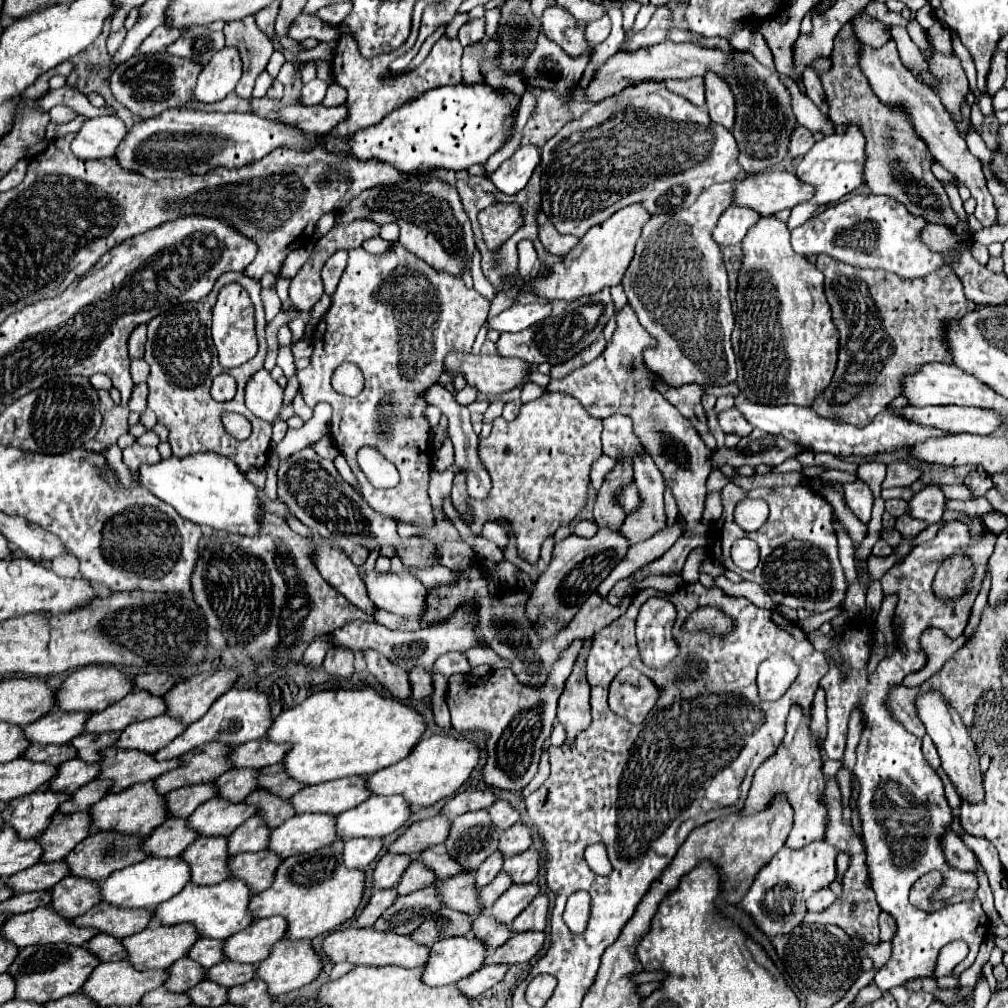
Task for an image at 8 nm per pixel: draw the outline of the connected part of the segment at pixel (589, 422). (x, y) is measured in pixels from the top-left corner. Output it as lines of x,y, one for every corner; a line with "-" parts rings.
544,391
540,399
522,405
514,421
498,417
490,437
480,439
478,453
492,479
492,491
482,501
472,499
466,491
466,475
458,469
452,487
454,509
472,515
472,529
498,519
510,523
520,545
518,555
536,565
542,541
552,537
560,525
568,525
586,503
590,467
602,455
600,433
602,421
590,417
574,397

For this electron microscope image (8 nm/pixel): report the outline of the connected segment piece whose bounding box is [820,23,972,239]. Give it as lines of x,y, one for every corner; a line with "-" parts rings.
846,23
834,39
832,49
832,69
820,75
820,81
826,91
826,99
830,105
830,119
836,125
854,123
862,127
866,135
866,167
864,167
864,181
874,195
886,195
902,203
912,215
918,215
934,225
944,225
954,229
962,239
970,239
972,231
966,221
960,221
954,213
948,195
942,183
930,171
932,155
922,139
918,139
908,123
908,117
900,109
890,109
878,101
872,93
866,77
858,67
858,37
852,31
852,23

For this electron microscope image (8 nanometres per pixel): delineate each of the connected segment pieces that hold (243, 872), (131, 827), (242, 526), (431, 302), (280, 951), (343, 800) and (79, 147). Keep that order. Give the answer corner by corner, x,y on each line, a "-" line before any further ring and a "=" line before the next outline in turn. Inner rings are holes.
256,851
256,853
238,853
230,859
232,879
244,879
250,883
252,891
260,893
274,881
274,875
284,857
274,855
272,851
=
154,781
138,783
134,787
128,787
118,793
108,793
104,799
100,799
92,809
92,827
100,831
120,831
120,833
140,833
140,835
150,835
154,827
160,827
168,819
168,809
166,809
166,795
158,793
154,787
=
198,453
198,455
186,455
186,457
170,457
162,459
154,465
142,465
138,471
138,481
158,499
172,505
180,517
212,527
222,529
246,537
256,537
260,523
258,517
262,513
260,501
258,501
258,489
238,471
238,467
214,453
=
394,241
392,247
390,247
386,253
382,253
382,255
372,255
372,253
364,251
362,247
348,251
348,265
346,265
346,269
344,269
344,273
342,273
342,277
340,277
340,283
338,283
336,293
332,295
332,305
330,305
328,313
324,315
324,319
318,323
316,331
314,331
314,341
312,341
312,343
314,343
314,347
316,347
316,353
312,355
312,363
308,365
308,369
298,371
298,379
300,379
302,397
304,397
304,401
306,401
308,407
316,407
316,403
320,403
320,401
326,401
326,403
332,405
334,413
332,413
332,421
330,421
330,435
332,435
332,439
334,439
338,451
344,453
348,465
352,467
352,471
354,471
354,475
356,475
356,479
358,479
358,485
360,485
360,489
362,489
362,493
364,493
366,503
370,503
370,507
374,507
374,511
378,511
378,513
382,513
382,515
386,515
386,517
406,519
406,523
412,523
412,525
422,525
422,527
432,527
432,525
434,525
432,505
430,505
430,497
428,497
428,481
430,481
430,467
432,467
432,447
430,447
430,435
428,435
430,425
428,425
428,421
426,421
424,415
422,415
424,409
428,407
428,403
422,399
422,395
424,395
424,391
426,391
428,387
432,387
432,385
436,383
436,379
444,373
442,361
444,361
446,353
450,353
450,351
466,351
466,353
470,353
470,351
472,351
472,345
474,345
474,339
476,339
476,335
478,335
478,331
480,331
480,327
482,327
482,321
488,317
488,309
490,309
490,301
488,301
486,297
482,297
476,289
468,289
460,277
446,275
446,271
434,271
434,267
430,267
428,263
422,263
422,259
418,259
418,257
414,257
410,251
406,251
406,247
402,247
400,241
-
342,363
356,363
356,365
360,367
362,375
364,375
364,389
362,389
362,393
360,393
358,397
344,397
344,395
336,393
336,391
332,389
332,385
330,385
332,373
334,373
336,367
342,365
-
364,445
376,447
388,461
392,461
392,463
396,465
396,469
398,469
402,481
400,481
394,489
374,489
374,487
370,485
370,481
364,477
364,473
360,473
360,467
358,467
358,463
356,463
356,453
358,453
358,449
364,447
=
282,939
274,945
270,957
258,965
258,979
268,983
270,995
282,995
282,993
290,993
294,989
300,989
300,987
312,983
318,977
318,973
322,971
322,967
324,967
324,963
308,939
298,939
298,941
=
366,777
336,779
330,783
318,783
318,787
304,787
292,797
292,805
296,813
340,815
368,797
370,791
366,791
=
102,115
86,119
76,133
70,149
80,159
114,157
114,151
126,135
124,123
116,115

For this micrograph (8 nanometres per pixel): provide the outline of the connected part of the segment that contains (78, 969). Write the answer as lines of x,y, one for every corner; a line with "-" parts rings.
48,943
48,945
24,947
10,965
8,973
16,977
16,999
48,1003
78,993
82,989
82,983
86,983
86,979
90,977
90,971
98,967
98,963
100,959
92,955
86,947
76,947
68,943
58,943
58,945

